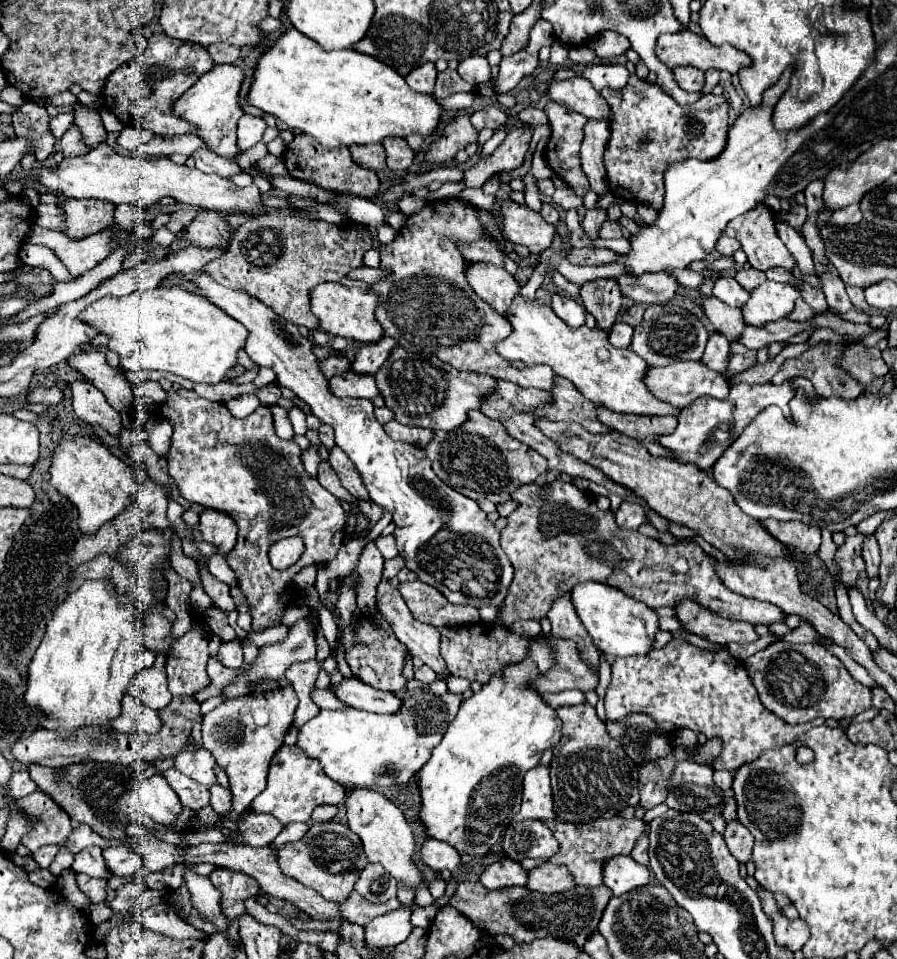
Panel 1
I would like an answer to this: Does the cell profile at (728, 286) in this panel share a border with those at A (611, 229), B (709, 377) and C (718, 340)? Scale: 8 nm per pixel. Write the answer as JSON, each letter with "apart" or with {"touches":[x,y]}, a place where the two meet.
{"A":"apart","B":"apart","C":"apart"}

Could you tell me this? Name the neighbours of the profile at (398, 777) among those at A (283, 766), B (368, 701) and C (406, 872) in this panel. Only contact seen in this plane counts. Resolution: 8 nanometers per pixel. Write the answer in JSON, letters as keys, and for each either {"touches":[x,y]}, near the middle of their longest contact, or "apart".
{"A":{"touches":[321,767]},"B":{"touches":[379,713]},"C":{"touches":[362,786]}}

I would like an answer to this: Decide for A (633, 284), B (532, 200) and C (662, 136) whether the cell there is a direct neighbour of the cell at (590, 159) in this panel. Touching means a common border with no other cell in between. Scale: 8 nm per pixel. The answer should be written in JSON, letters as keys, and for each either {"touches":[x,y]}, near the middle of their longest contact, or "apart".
{"A":"apart","B":"apart","C":{"touches":[602,157]}}

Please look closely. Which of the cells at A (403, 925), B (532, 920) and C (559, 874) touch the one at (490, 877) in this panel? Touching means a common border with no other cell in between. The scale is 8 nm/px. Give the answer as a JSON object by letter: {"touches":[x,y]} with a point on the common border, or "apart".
{"A":"apart","B":{"touches":[499,888]},"C":{"touches":[528,878]}}

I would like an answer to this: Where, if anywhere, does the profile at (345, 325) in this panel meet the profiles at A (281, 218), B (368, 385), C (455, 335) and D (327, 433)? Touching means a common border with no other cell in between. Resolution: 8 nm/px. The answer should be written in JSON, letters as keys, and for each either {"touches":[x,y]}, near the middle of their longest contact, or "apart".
{"A":{"touches":[310,300]},"B":"apart","C":{"touches":[376,309]},"D":"apart"}

